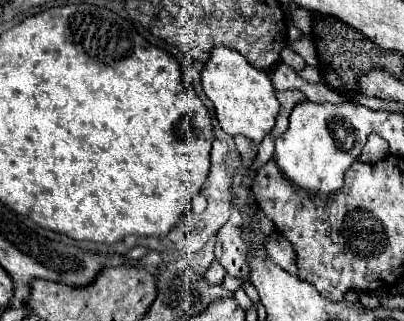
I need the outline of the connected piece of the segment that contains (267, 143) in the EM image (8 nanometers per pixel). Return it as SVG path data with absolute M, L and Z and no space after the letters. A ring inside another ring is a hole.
M272 133L266 135L266 139L262 143L258 143L258 155L256 155L256 161L254 161L254 167L260 169L266 161L270 161L274 155L274 139L272 139Z

